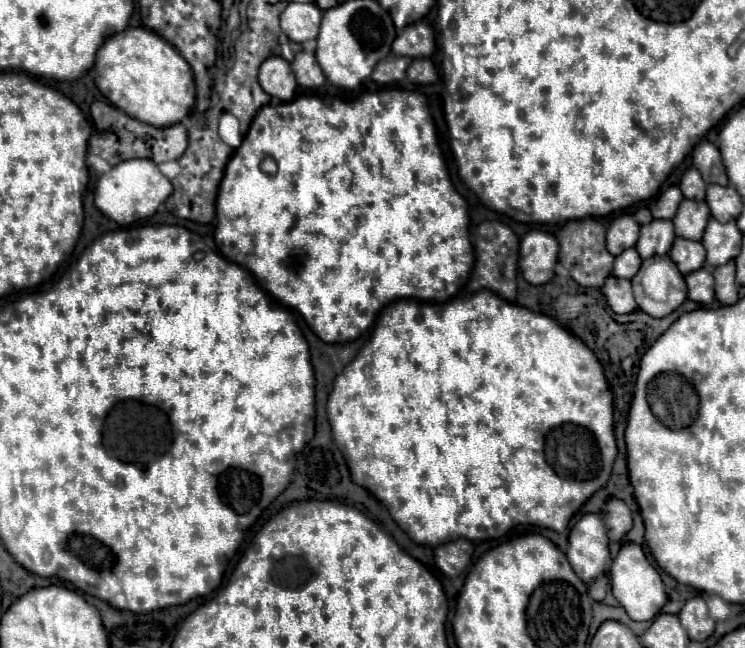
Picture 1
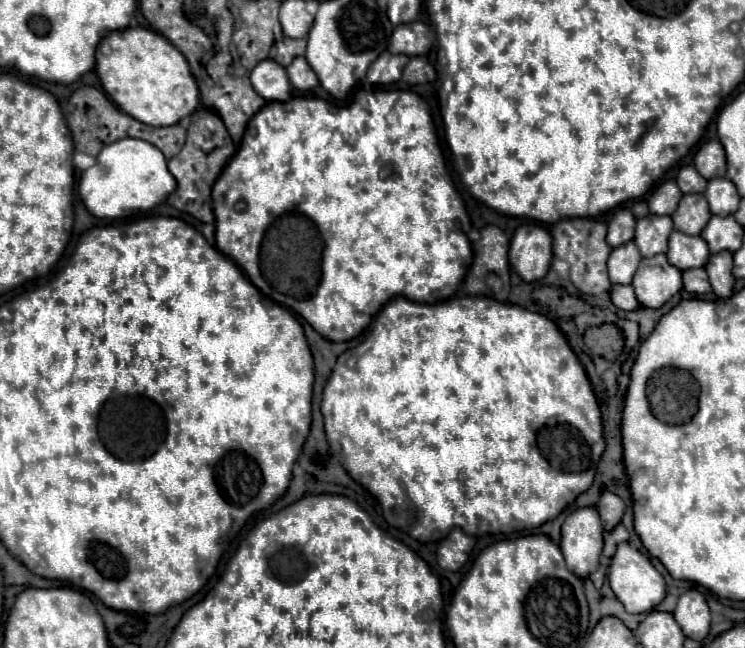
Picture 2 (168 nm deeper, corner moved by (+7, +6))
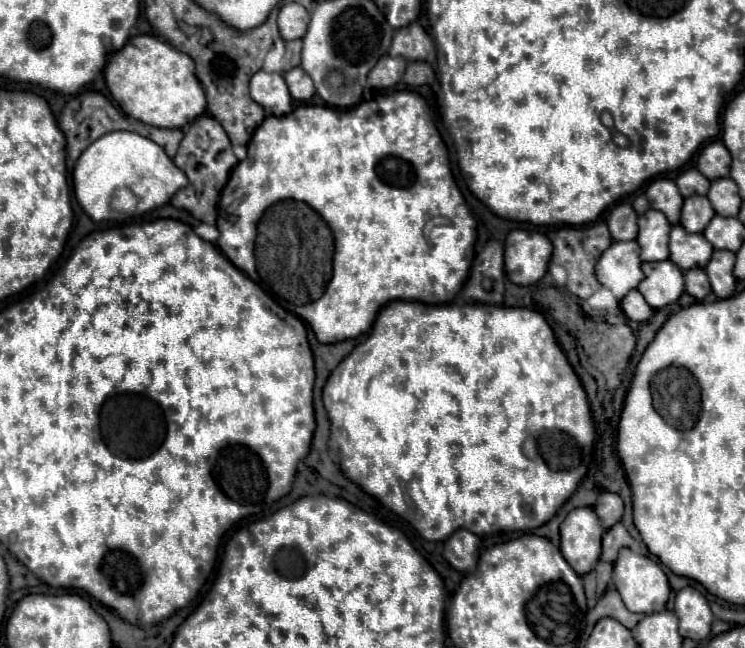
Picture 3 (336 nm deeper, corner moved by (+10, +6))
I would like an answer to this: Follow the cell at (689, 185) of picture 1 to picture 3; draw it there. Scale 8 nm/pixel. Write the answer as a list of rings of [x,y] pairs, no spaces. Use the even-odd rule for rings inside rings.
[[[690,168],[690,170],[684,170],[678,178],[676,178],[676,184],[680,188],[680,194],[684,198],[688,196],[694,196],[694,194],[706,194],[708,188],[710,188],[710,180],[704,178],[704,174],[700,174],[700,170],[696,168]]]

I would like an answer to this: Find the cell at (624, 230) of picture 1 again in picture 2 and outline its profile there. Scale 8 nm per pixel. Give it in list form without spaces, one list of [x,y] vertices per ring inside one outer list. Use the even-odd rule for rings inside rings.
[[[621,208],[613,214],[613,218],[609,220],[609,228],[607,228],[607,244],[609,246],[621,246],[629,240],[633,240],[635,234],[635,216],[631,214],[631,210]]]

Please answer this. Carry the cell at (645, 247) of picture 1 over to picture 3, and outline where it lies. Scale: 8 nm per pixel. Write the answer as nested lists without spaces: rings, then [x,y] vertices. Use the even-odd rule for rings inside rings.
[[[648,210],[638,218],[638,244],[642,248],[642,262],[662,262],[668,260],[668,234],[672,230],[670,222],[658,210]]]

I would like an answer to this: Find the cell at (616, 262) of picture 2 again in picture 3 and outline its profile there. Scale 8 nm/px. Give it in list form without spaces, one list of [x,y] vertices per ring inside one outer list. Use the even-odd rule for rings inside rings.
[[[612,242],[612,246],[598,258],[594,274],[602,286],[614,292],[616,300],[622,300],[644,280],[640,266],[638,242]]]

